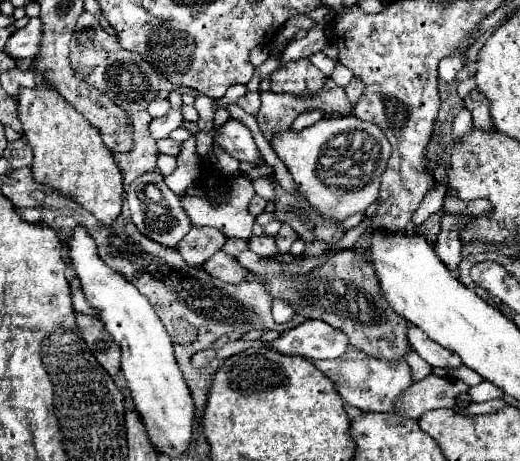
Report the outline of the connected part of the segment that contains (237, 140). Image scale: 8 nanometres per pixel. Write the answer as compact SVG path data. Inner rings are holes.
M229 117L221 127L217 127L213 139L219 149L239 161L255 163L259 159L259 149L251 137L251 131L233 117Z

